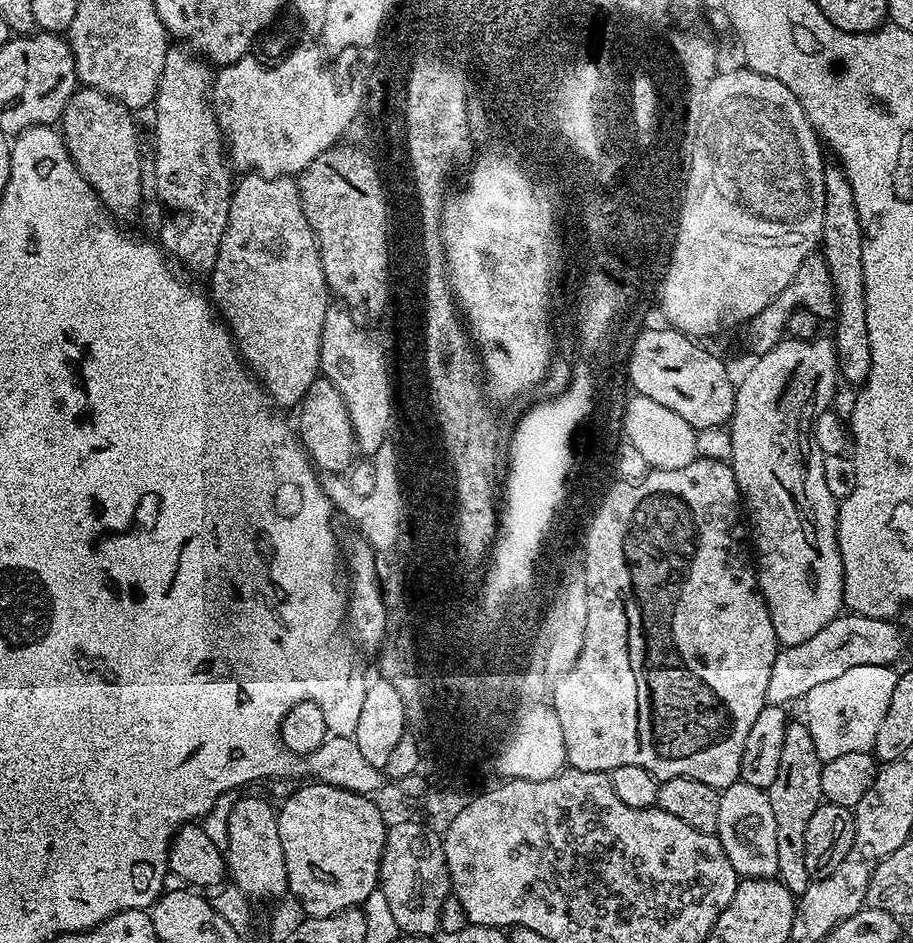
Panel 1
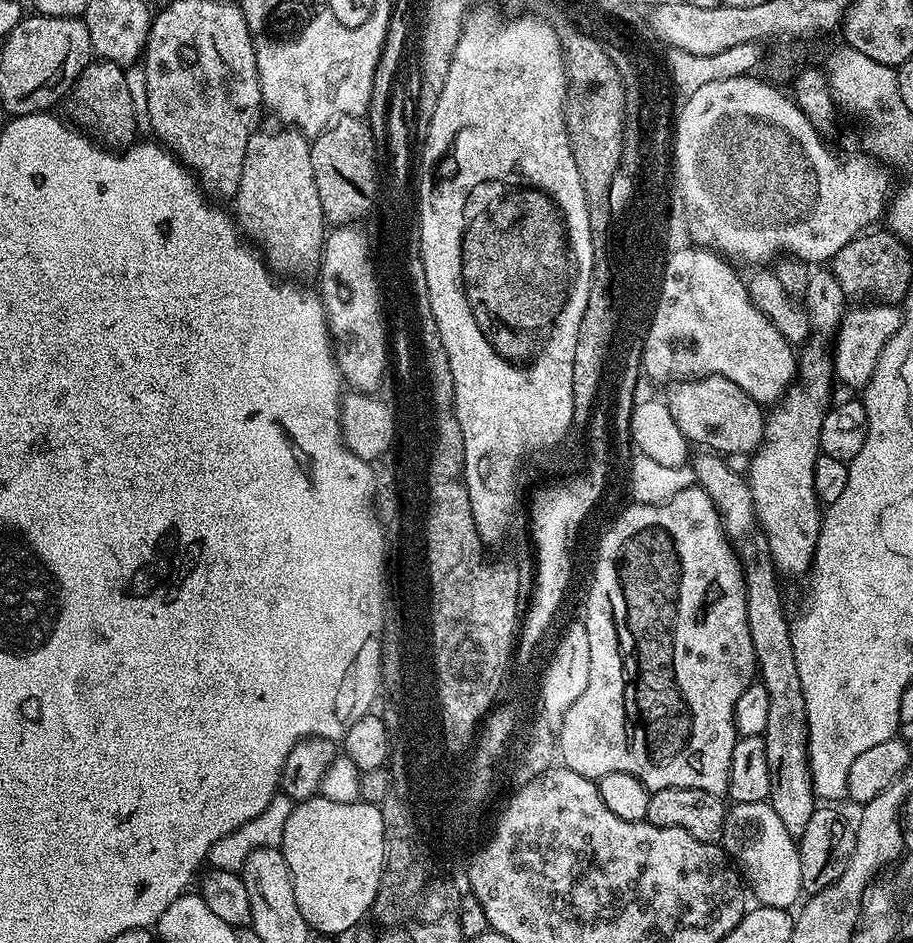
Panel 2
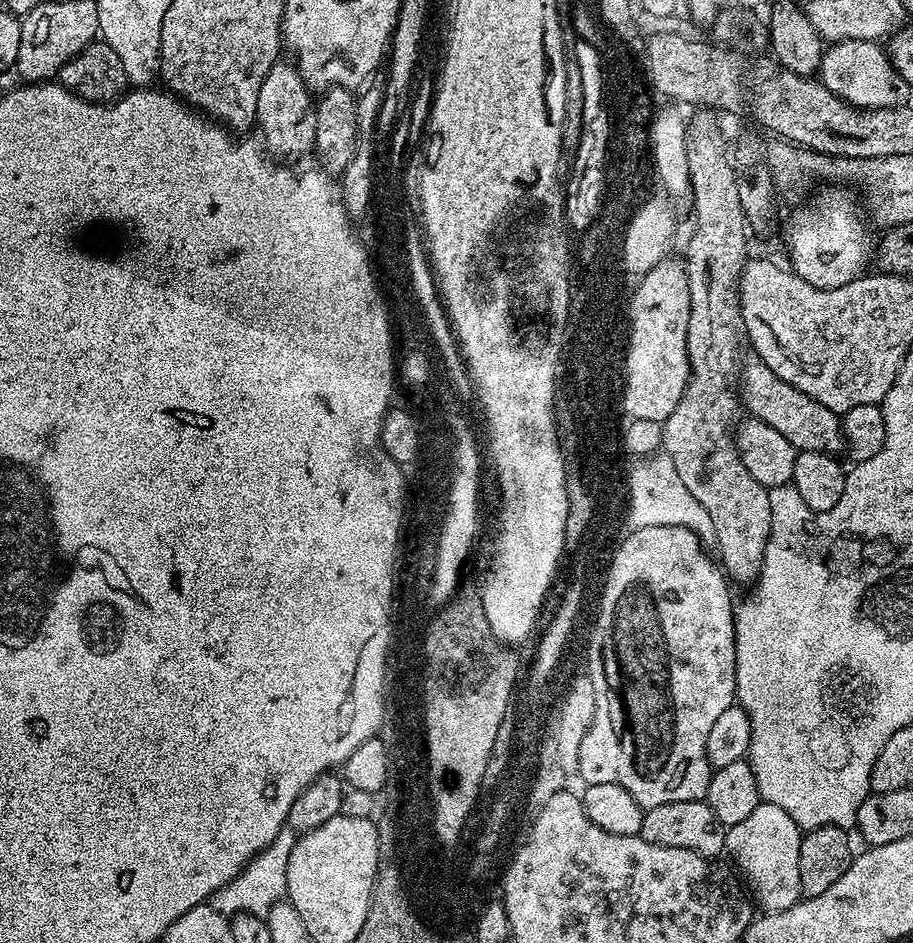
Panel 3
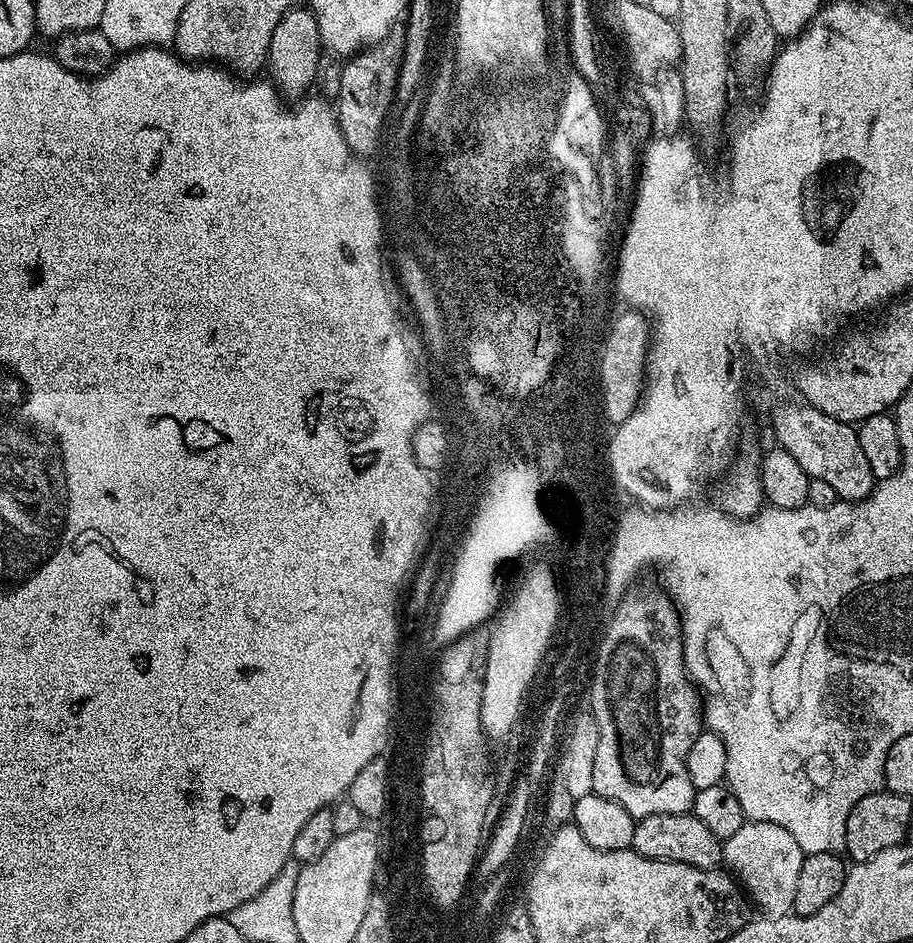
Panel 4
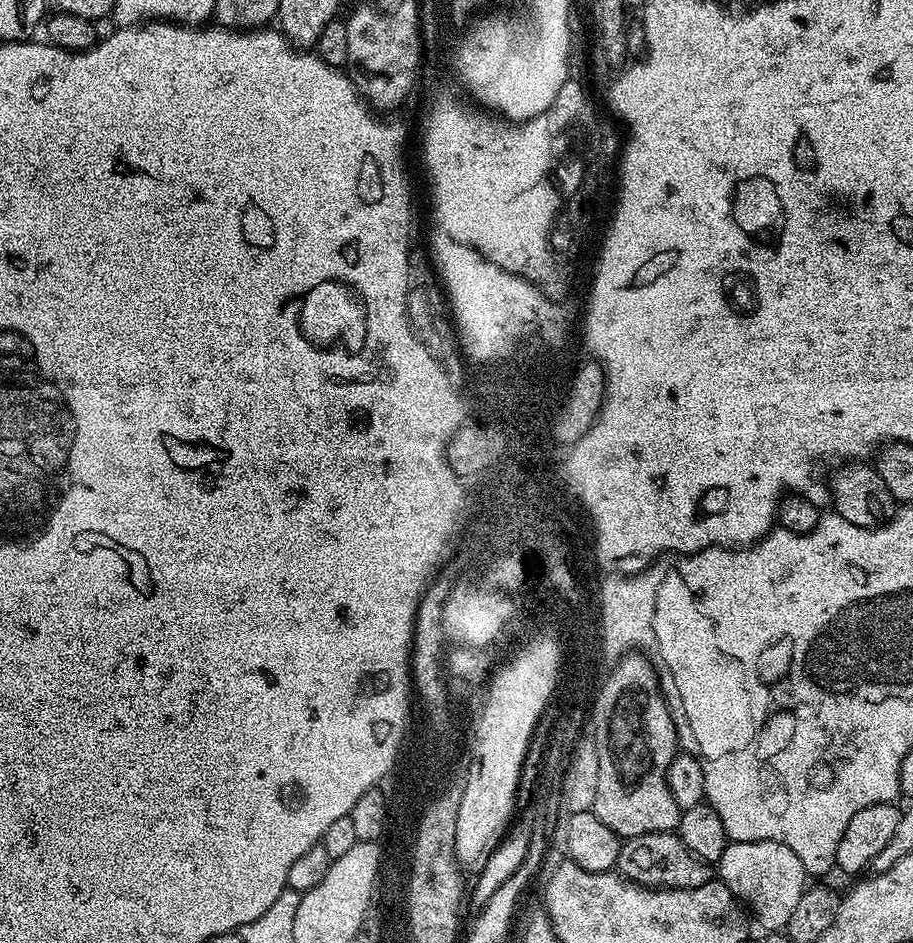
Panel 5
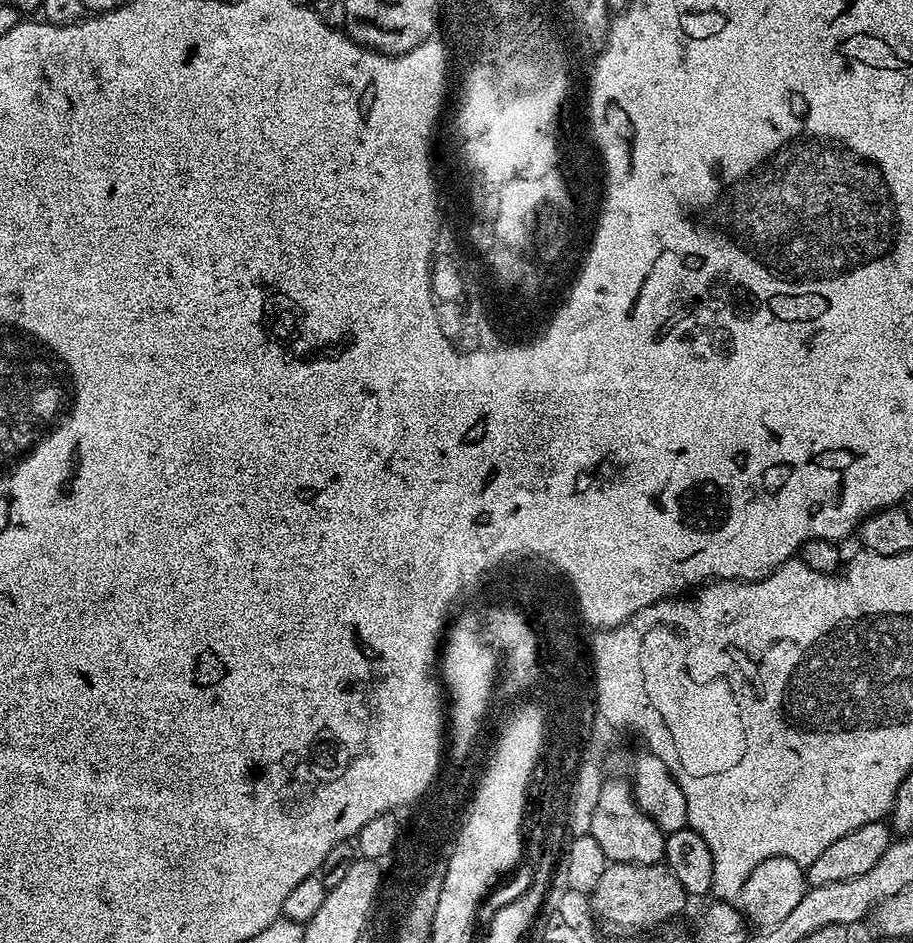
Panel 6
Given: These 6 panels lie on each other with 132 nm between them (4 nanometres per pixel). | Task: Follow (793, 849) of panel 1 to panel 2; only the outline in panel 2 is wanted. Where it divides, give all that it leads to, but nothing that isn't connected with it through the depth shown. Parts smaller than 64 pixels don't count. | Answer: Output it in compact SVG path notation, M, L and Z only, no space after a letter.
M711 450L693 455L690 460L690 469L695 476L695 483L716 504L720 512L720 520L724 524L724 532L728 535L732 549L740 560L744 571L744 589L746 590L746 618L750 626L750 642L754 642L756 651L756 666L758 680L766 686L768 705L766 706L766 726L764 727L764 741L766 742L766 766L770 774L770 794L767 803L771 804L774 814L782 818L782 826L790 835L799 837L802 830L806 830L806 822L810 822L810 814L814 814L818 807L818 797L812 790L812 775L808 765L808 715L806 714L806 698L802 694L802 678L798 678L798 666L794 662L794 650L792 649L792 629L789 617L784 617L784 600L780 597L780 584L776 564L772 561L770 546L766 542L766 534L760 529L760 523L756 520L754 510L754 498L748 485L747 479L740 476L731 468L729 461L723 455Z

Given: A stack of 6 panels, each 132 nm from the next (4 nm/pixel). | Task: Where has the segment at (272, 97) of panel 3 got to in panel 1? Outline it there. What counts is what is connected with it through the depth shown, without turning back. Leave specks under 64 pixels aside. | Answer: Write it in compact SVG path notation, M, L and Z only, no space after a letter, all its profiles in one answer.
M249 172L239 177L238 183L232 189L232 201L230 202L230 214L226 222L226 230L222 234L222 242L218 246L218 258L214 262L210 273L212 279L212 292L210 300L232 334L235 347L239 355L246 361L247 367L253 376L260 382L269 401L277 409L295 409L304 399L304 395L314 383L320 372L320 339L322 338L323 323L326 322L326 310L330 307L330 293L328 283L322 274L322 258L316 245L314 234L310 230L310 222L306 222L306 214L302 214L302 202L298 194L298 186L295 179L290 176L261 176L258 172Z

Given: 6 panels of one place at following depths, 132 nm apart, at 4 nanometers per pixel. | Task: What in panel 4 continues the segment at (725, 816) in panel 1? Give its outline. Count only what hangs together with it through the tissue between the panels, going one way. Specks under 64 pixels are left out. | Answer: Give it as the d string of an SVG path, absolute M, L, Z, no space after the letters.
M748 820L735 834L723 841L727 871L738 881L739 887L761 908L765 917L787 916L792 912L794 890L798 886L798 873L802 870L805 852L794 842L792 835L774 822Z

